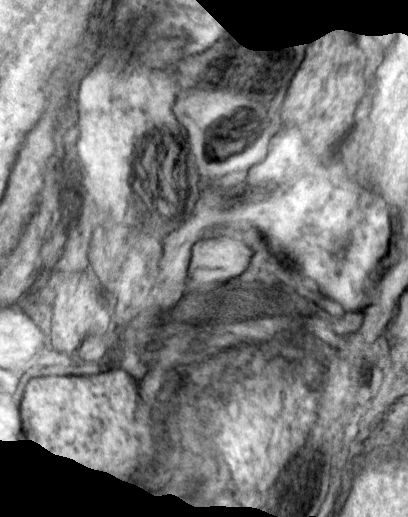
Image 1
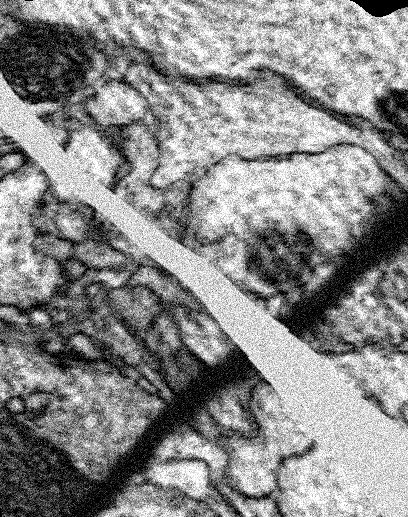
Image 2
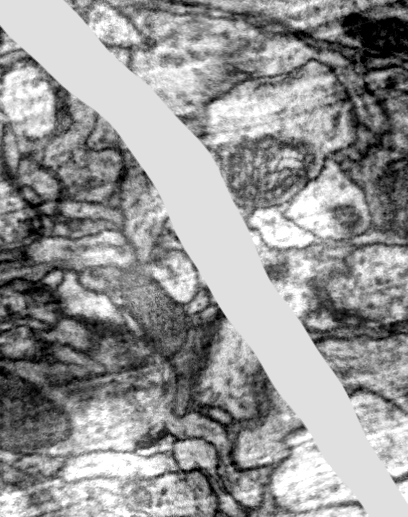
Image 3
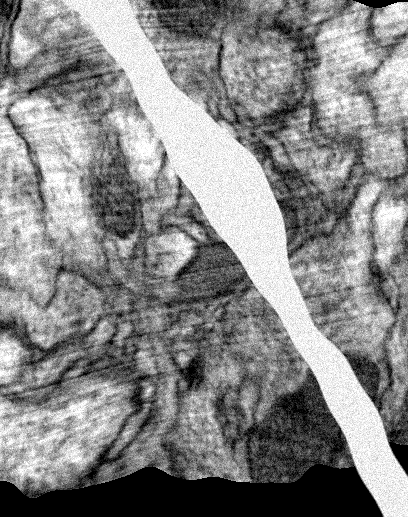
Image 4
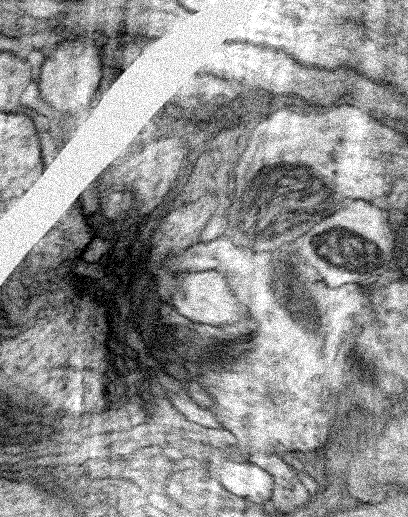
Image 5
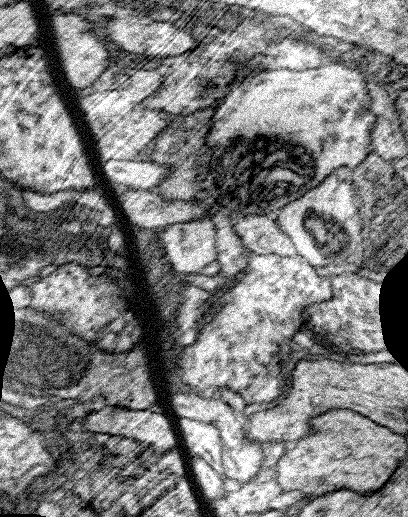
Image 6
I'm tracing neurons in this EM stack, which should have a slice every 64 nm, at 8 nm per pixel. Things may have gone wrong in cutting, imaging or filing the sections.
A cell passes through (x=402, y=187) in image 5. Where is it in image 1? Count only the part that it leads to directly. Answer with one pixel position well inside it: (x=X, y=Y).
(x=165, y=55)

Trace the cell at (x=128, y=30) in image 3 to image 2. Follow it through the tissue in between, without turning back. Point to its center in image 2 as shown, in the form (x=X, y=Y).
(x=116, y=104)

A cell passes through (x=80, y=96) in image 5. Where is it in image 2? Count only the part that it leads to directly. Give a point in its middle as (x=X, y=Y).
(x=91, y=159)

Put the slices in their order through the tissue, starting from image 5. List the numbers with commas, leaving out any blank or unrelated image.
5, 1, 6, 3, 4, 2

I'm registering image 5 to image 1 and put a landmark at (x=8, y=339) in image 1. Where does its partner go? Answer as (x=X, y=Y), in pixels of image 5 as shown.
(x=70, y=81)

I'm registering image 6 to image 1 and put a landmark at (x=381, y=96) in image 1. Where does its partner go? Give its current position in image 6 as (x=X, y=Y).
(x=375, y=373)

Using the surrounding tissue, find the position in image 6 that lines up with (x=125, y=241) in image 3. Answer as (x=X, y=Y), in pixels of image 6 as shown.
(x=143, y=198)

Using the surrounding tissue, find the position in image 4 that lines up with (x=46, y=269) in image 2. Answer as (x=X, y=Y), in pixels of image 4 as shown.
(x=92, y=391)

